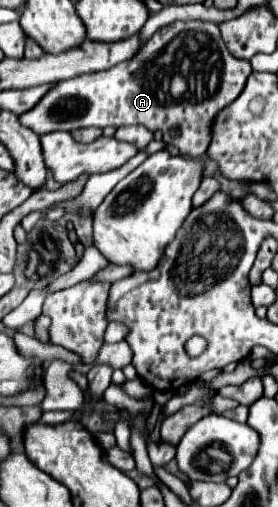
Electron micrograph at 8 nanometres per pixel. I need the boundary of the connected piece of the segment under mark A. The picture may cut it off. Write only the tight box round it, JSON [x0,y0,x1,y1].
[19,21,251,159]

